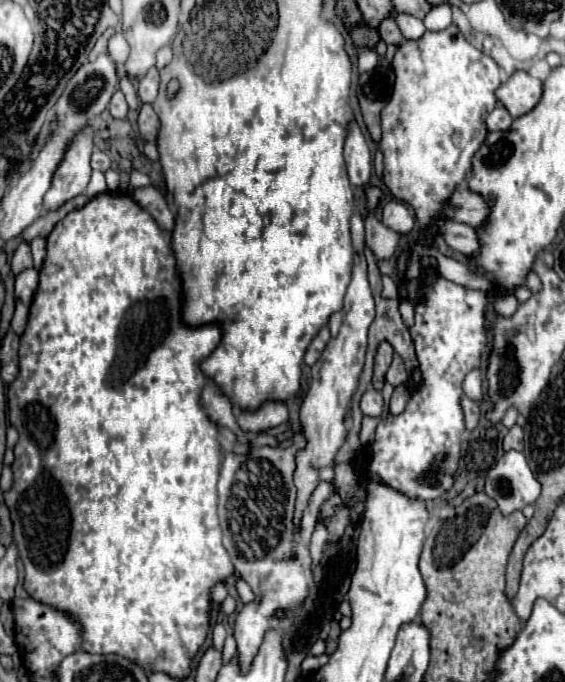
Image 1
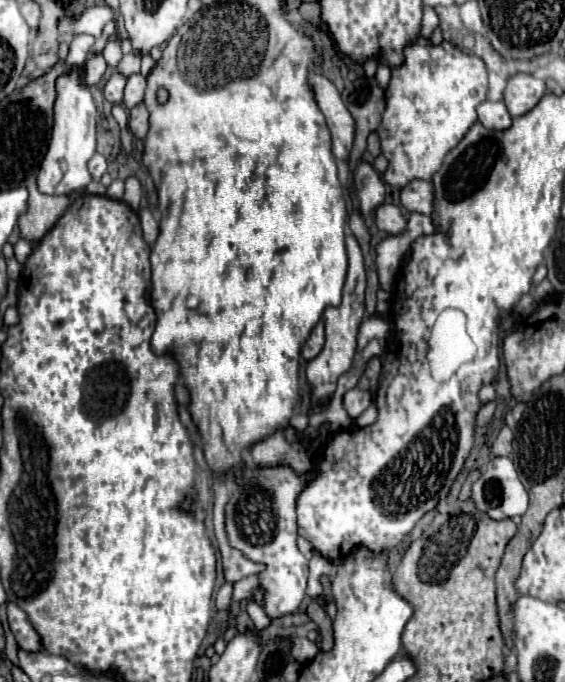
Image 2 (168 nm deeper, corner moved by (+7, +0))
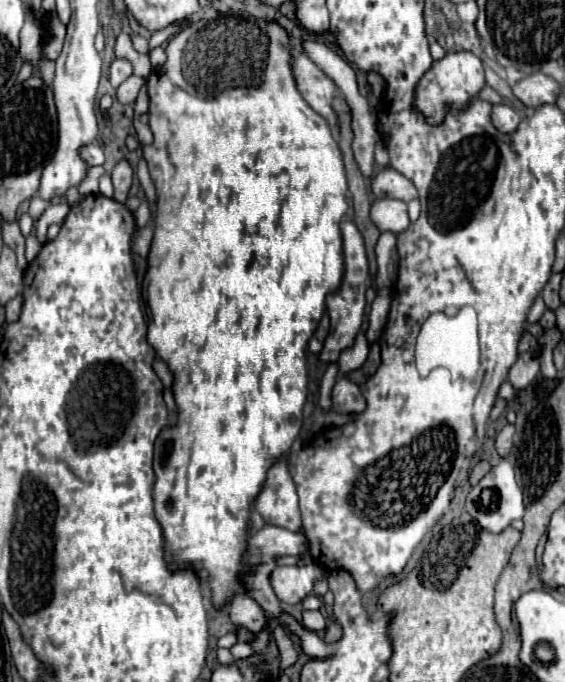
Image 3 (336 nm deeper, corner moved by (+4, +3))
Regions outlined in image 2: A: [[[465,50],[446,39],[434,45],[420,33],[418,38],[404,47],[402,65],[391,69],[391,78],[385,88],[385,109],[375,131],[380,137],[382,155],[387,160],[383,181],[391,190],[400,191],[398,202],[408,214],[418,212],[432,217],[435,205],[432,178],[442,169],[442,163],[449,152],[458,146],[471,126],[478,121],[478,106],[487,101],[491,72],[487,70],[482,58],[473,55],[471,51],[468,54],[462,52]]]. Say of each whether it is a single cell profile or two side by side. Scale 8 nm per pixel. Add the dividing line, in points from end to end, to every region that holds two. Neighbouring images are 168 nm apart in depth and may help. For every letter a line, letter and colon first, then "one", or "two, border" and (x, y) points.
A: two, border (431, 181), (413, 179), (400, 191)

